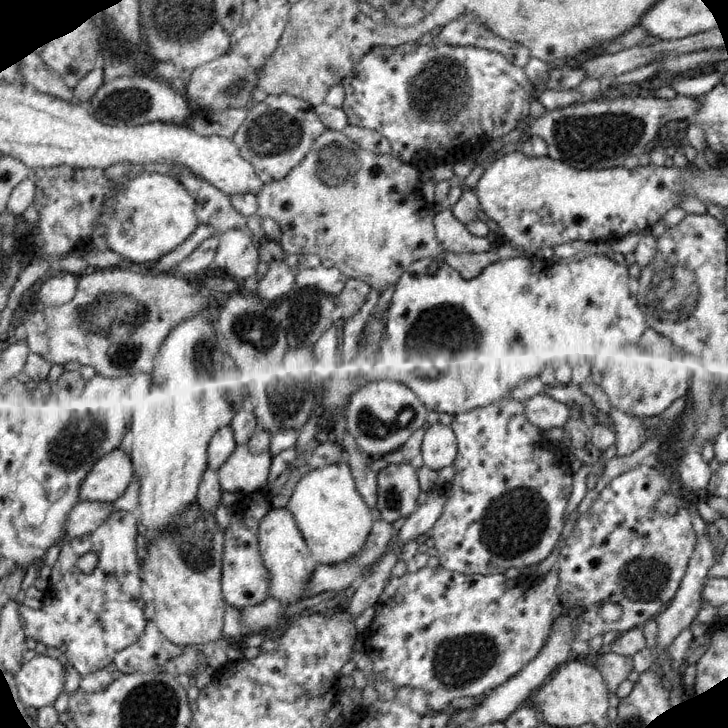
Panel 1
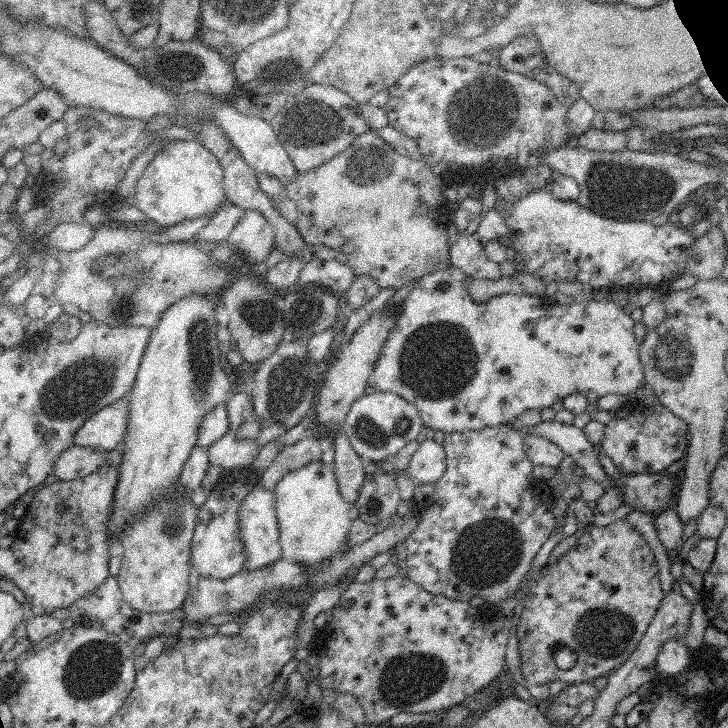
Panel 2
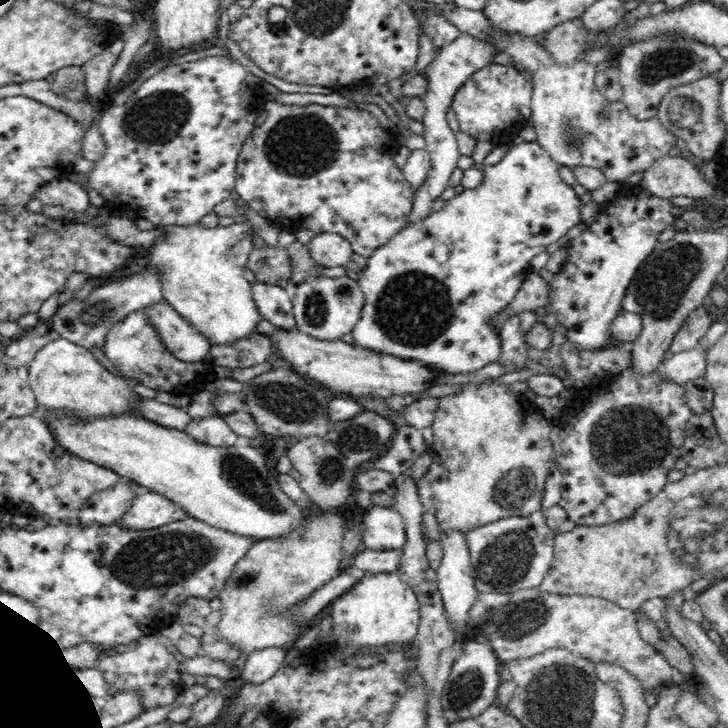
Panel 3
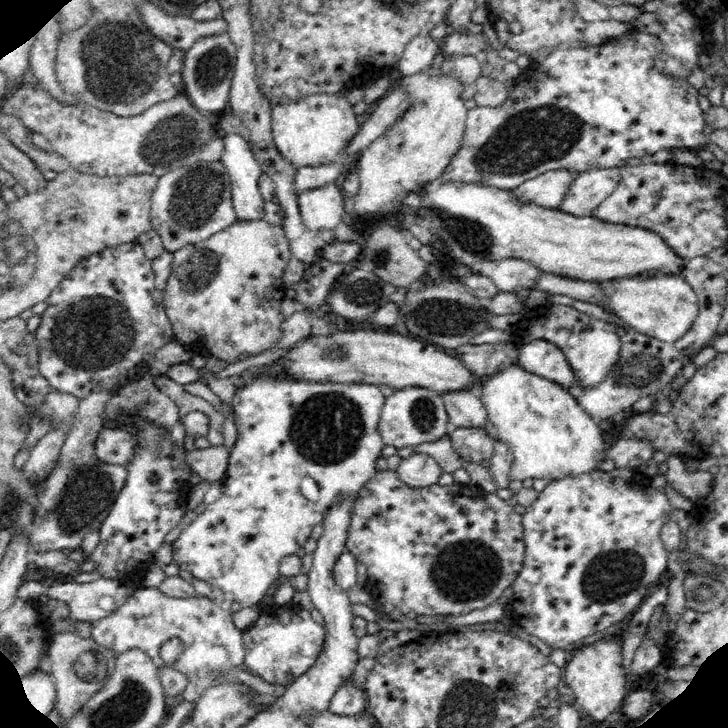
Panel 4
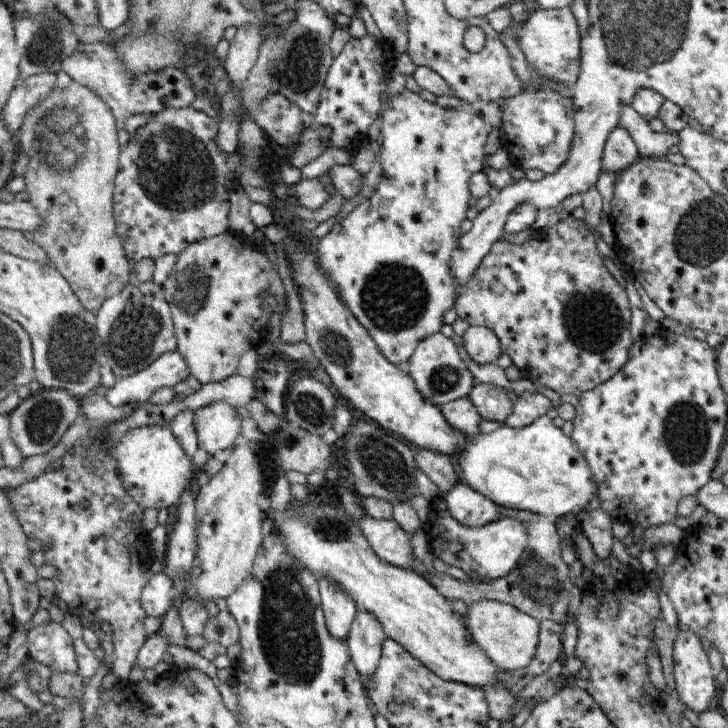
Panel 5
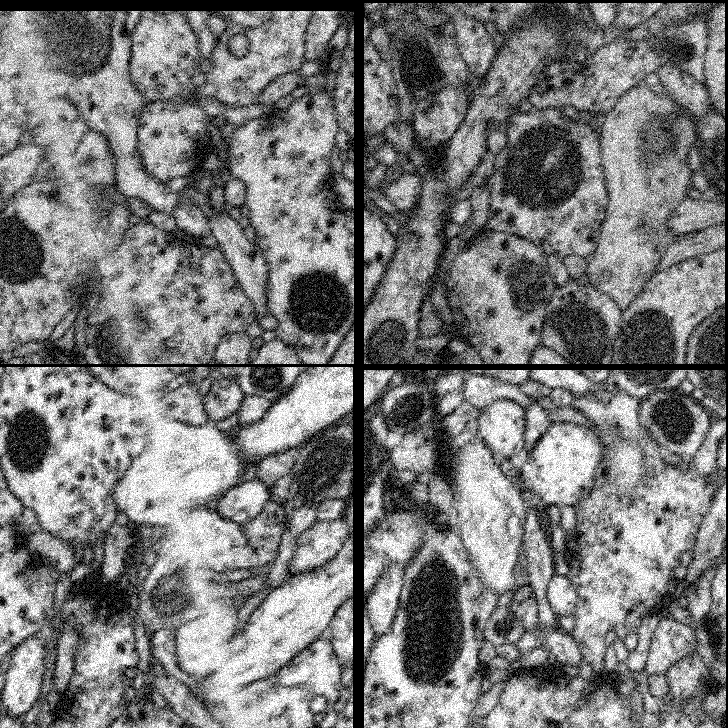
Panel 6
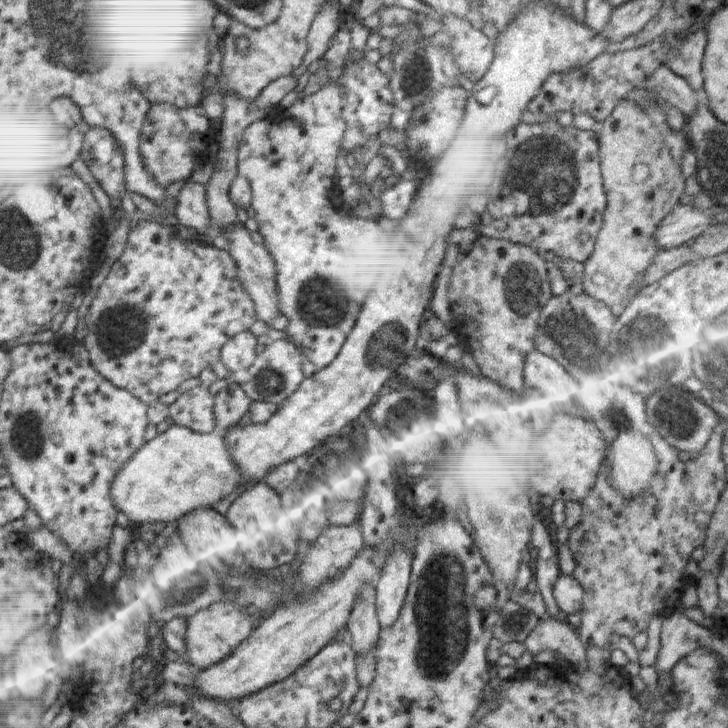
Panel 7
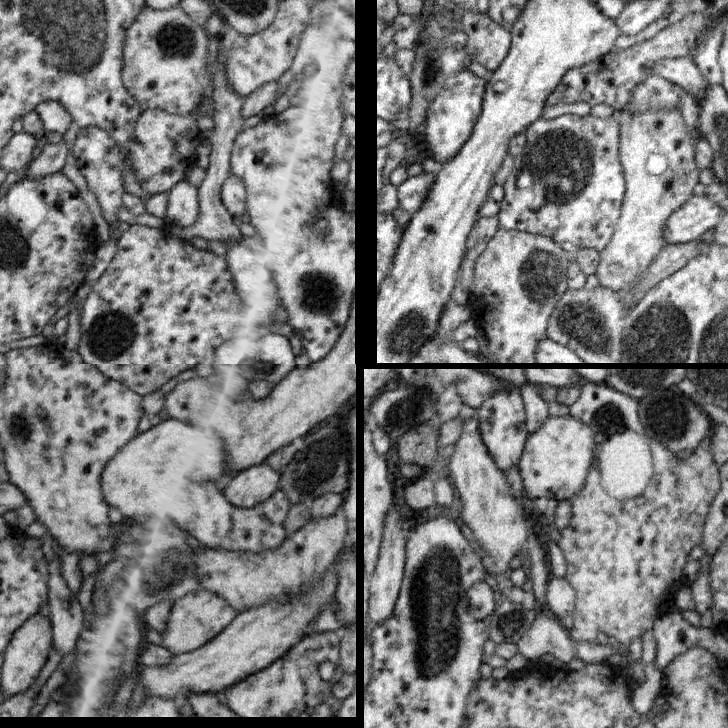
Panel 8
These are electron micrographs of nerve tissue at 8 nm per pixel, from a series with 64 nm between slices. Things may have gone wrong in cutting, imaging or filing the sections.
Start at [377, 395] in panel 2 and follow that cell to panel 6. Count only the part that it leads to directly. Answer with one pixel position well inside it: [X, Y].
[270, 371]

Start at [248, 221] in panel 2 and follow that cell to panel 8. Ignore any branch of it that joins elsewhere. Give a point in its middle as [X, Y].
[502, 420]

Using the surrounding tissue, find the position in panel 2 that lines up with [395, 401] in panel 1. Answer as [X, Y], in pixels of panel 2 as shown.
[394, 408]

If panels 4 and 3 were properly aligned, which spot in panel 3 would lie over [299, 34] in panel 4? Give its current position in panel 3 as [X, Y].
[375, 700]

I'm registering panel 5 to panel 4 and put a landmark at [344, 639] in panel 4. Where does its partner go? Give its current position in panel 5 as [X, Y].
[569, 180]

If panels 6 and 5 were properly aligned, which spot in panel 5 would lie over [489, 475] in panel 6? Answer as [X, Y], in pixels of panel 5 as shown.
[234, 475]

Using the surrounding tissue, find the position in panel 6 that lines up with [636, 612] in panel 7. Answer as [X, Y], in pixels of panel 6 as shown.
[626, 615]

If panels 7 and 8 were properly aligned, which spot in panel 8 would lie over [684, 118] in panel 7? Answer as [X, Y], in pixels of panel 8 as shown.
[704, 108]

